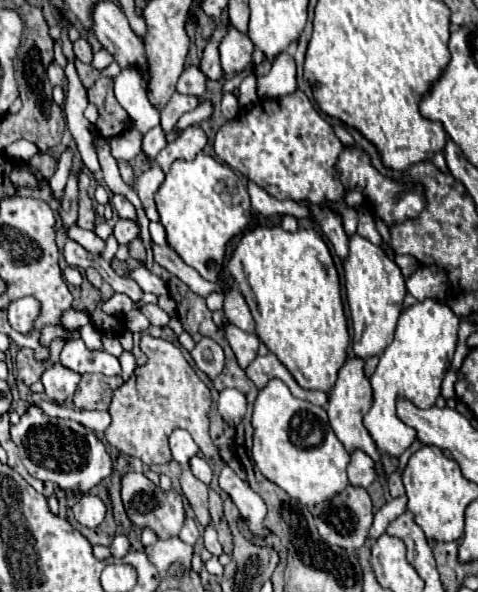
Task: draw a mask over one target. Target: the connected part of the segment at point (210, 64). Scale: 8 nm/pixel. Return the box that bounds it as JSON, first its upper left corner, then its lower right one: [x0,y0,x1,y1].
[201,27,223,81]

